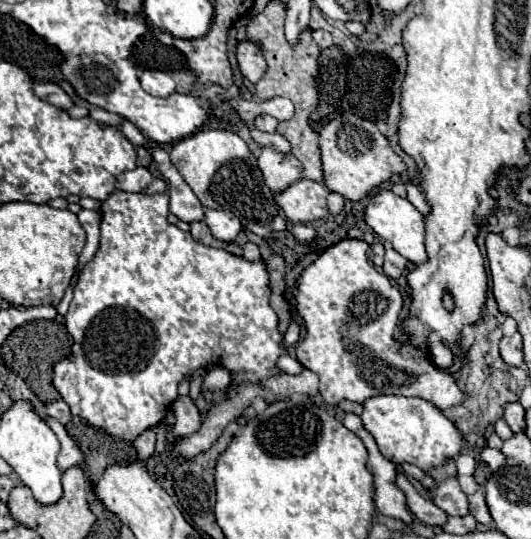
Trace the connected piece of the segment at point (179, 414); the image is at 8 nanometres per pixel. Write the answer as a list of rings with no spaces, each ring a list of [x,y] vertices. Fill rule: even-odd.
[[[189,395],[177,397],[173,401],[173,405],[171,405],[171,413],[175,415],[175,427],[167,437],[169,445],[177,437],[185,437],[185,435],[195,433],[199,429],[199,425],[201,425],[201,413],[199,413],[199,409],[195,407],[195,403],[193,403],[193,399]]]

